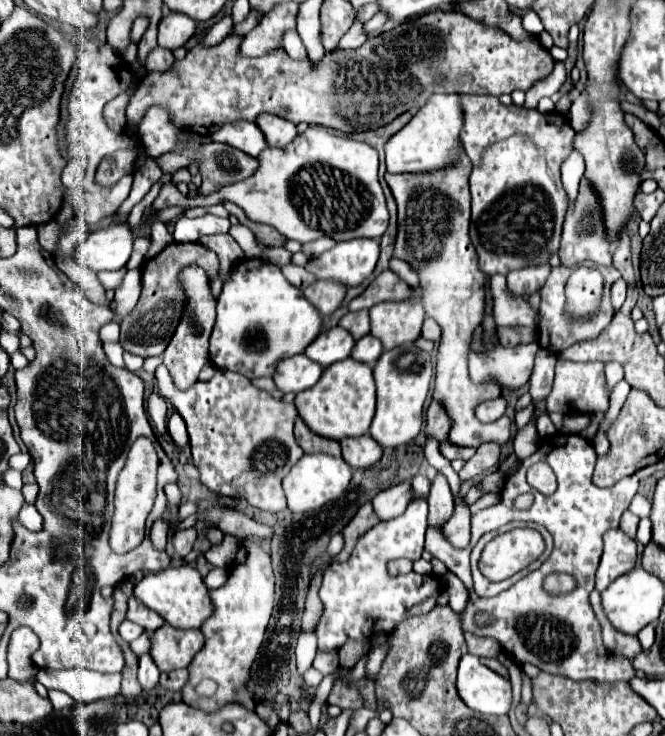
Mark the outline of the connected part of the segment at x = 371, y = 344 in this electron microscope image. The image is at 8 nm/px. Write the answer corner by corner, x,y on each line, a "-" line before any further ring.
372,334
356,340
354,350
352,350
352,358
358,362
364,362
368,366
374,366
376,360
382,354
382,342
378,338
374,338

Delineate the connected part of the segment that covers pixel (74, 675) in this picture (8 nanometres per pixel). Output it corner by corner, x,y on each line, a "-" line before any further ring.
88,668
60,670
60,674
36,674
36,680
48,690
62,690
76,702
112,698
120,692
120,674
102,674

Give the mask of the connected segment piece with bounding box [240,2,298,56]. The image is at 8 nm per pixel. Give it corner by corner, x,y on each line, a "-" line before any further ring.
282,2
280,6
274,6
260,24
244,38
242,42
242,54
246,56
262,56
264,52
270,52
272,48
282,46
282,34
288,28
296,26
296,14
298,4
296,2

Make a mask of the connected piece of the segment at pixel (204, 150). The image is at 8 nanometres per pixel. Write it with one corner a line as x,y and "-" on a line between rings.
218,142
204,144
200,150
196,150
196,154
164,154
164,156
156,158
156,162
164,172
176,172
178,168
186,168
188,164
196,164
202,174
202,194
212,194
226,184
240,182
240,180
252,176
254,170
258,168
256,158
252,158
252,156
248,156
228,144
218,144

